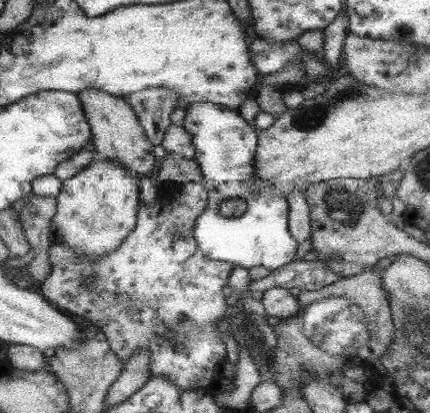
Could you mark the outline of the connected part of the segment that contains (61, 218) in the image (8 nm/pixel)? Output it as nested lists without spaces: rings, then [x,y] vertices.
[[[105,158],[94,160],[80,173],[61,180],[56,193],[56,211],[52,224],[51,244],[59,244],[72,251],[76,258],[94,260],[114,252],[124,238],[134,229],[137,211],[139,177],[124,169],[118,161]]]

